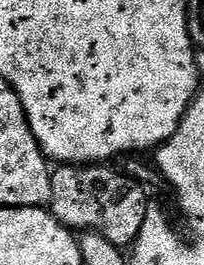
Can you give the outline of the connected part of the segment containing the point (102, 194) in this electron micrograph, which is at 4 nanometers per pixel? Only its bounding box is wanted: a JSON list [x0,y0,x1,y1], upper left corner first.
[47,164,150,248]

